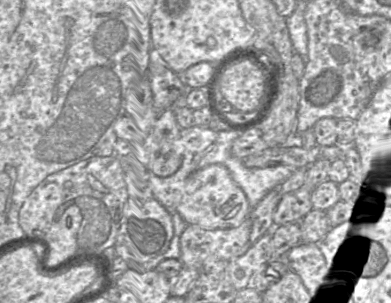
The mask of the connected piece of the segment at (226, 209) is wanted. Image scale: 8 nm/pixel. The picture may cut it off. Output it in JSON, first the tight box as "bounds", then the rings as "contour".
{"bounds":[177,164,251,230],"contour":[[[221,164],[206,166],[189,176],[177,207],[187,225],[206,230],[235,228],[245,220],[251,209],[244,191],[232,179],[228,168]]]}

